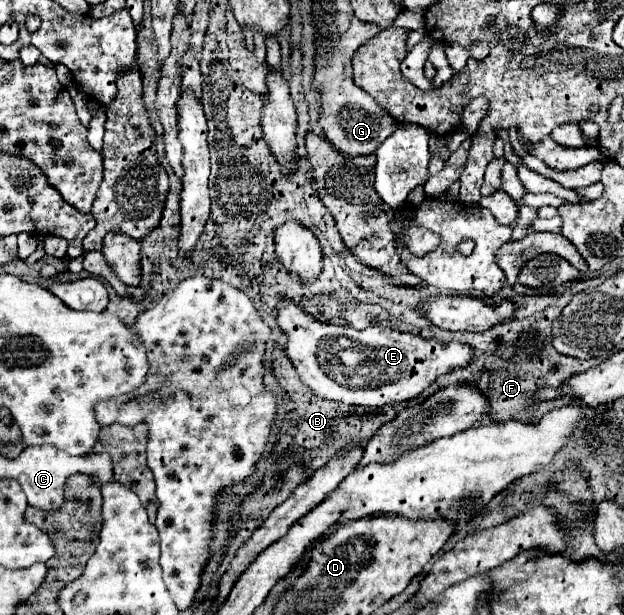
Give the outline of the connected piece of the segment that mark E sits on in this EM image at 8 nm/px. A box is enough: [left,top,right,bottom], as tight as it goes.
[278,298,474,406]

